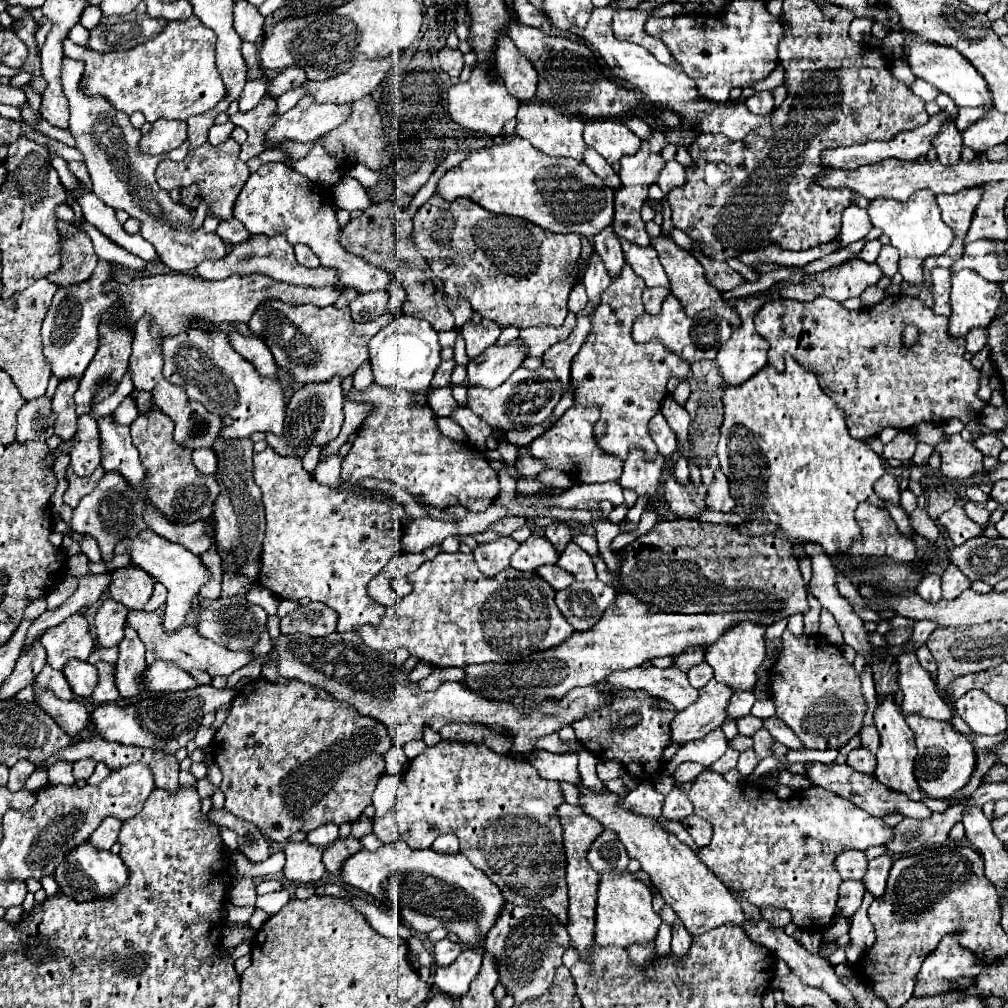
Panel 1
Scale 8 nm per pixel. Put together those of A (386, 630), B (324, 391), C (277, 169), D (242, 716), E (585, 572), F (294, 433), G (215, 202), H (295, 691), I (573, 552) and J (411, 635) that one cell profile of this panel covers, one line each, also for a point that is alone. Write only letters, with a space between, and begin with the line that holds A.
A J
B F
C
D H
E I
G

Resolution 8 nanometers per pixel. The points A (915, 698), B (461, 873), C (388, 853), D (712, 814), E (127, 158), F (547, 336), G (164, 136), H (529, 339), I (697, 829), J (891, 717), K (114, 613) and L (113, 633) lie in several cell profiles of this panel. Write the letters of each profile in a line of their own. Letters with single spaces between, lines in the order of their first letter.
A
B C
D
E
F H
G
I
J
K L

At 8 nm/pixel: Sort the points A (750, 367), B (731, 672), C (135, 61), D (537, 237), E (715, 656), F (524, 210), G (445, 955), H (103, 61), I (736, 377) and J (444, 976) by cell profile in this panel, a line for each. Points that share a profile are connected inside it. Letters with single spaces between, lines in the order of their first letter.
A I
B E
C H
D
F
G
J

